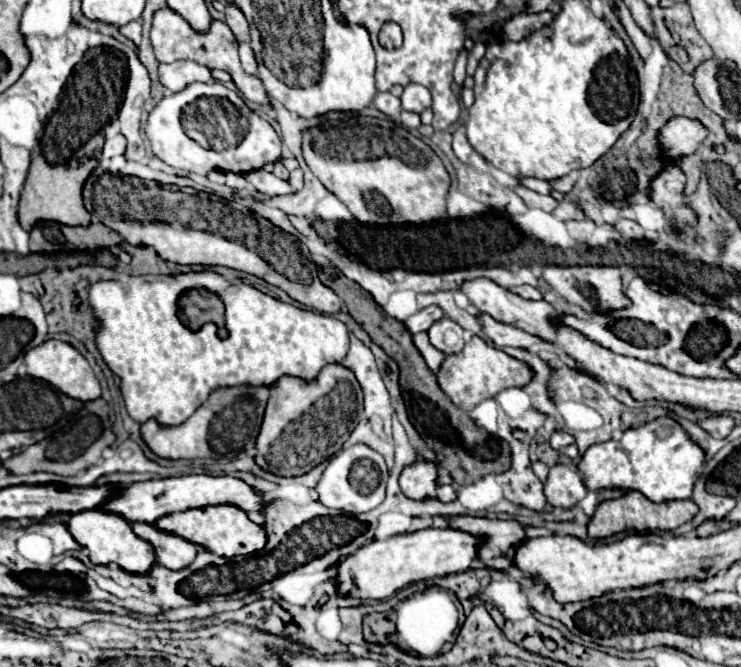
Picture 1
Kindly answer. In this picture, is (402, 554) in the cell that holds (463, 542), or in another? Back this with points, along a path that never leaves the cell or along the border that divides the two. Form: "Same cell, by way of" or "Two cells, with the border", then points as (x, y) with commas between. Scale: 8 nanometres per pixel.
Same cell, by way of (432, 549)

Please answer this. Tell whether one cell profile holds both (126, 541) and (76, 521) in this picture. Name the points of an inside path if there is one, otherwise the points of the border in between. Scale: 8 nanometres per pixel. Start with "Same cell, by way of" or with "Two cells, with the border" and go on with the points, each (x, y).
Same cell, by way of (101, 533)

